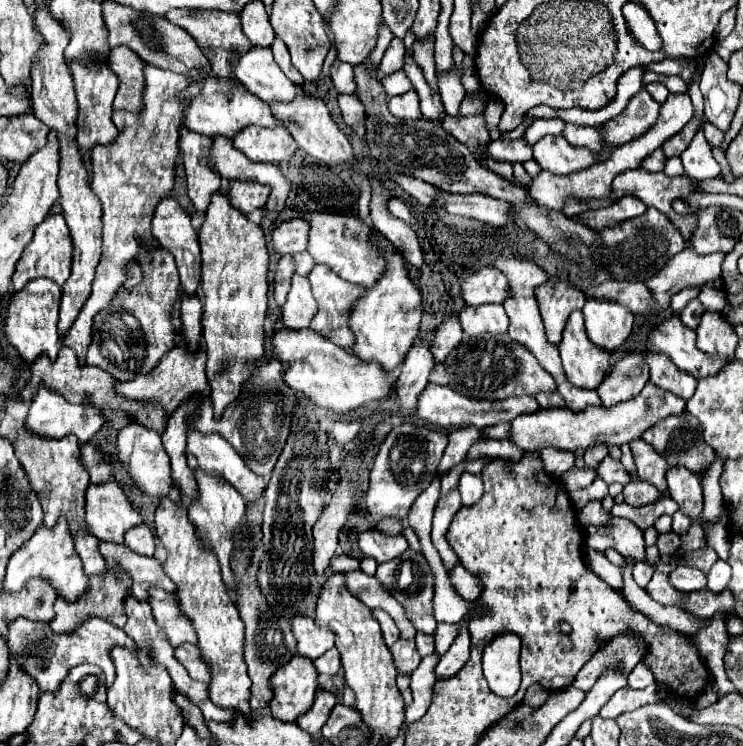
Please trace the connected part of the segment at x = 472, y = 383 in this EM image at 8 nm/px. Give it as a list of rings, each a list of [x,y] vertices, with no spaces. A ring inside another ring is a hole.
[[[507,333],[503,335],[483,335],[477,339],[463,341],[461,347],[457,347],[445,363],[437,363],[433,369],[431,381],[439,385],[449,385],[461,395],[467,395],[471,399],[505,399],[511,395],[535,395],[535,393],[553,393],[557,391],[557,385],[553,377],[539,365],[535,355],[509,339]]]

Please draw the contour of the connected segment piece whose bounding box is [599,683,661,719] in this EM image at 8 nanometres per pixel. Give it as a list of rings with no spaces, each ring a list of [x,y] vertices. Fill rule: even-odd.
[[[655,683],[637,691],[637,689],[631,689],[631,687],[623,687],[621,691],[617,691],[607,703],[605,707],[601,709],[599,717],[603,719],[617,719],[621,713],[627,713],[627,711],[635,711],[643,705],[649,705],[649,703],[659,703],[659,695],[655,691]]]

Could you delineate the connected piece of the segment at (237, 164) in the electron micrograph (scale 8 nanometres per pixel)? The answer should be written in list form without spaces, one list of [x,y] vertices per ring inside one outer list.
[[[217,135],[213,139],[213,147],[209,153],[209,163],[217,169],[217,173],[223,179],[237,179],[237,181],[255,181],[255,183],[267,183],[273,187],[267,209],[269,211],[283,211],[287,193],[289,193],[289,181],[283,177],[279,167],[273,163],[253,163],[247,159],[241,151],[233,147],[233,141],[227,137]]]

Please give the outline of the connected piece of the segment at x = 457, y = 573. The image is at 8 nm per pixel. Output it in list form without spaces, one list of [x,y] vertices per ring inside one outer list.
[[[457,565],[451,573],[449,573],[449,579],[453,583],[453,587],[457,589],[457,593],[467,599],[467,601],[473,601],[481,595],[483,591],[483,583],[479,581],[479,577],[475,577],[473,573],[469,573],[467,569],[463,569],[463,565]]]

